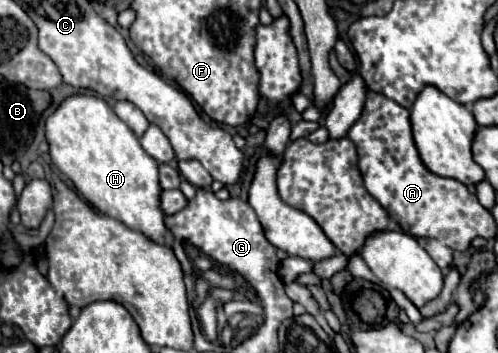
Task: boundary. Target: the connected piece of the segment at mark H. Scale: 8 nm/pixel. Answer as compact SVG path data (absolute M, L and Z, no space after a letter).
M71 96L71 98L67 98L49 118L47 118L47 124L45 124L45 136L47 136L47 142L49 142L49 154L51 154L51 160L53 160L53 164L75 184L75 190L79 192L79 196L81 198L85 198L95 210L99 210L101 214L105 214L105 216L111 216L111 218L115 218L115 220L119 220L121 224L125 224L127 228L131 228L131 230L137 230L137 232L141 232L141 234L145 234L151 242L155 242L155 244L167 244L167 238L169 238L169 230L165 230L165 214L161 214L161 202L157 202L157 198L161 198L161 184L157 182L157 178L159 178L159 164L141 148L141 144L139 144L139 138L131 132L131 128L111 110L111 106L105 102L105 100L101 100L101 98L95 98L95 96Z

